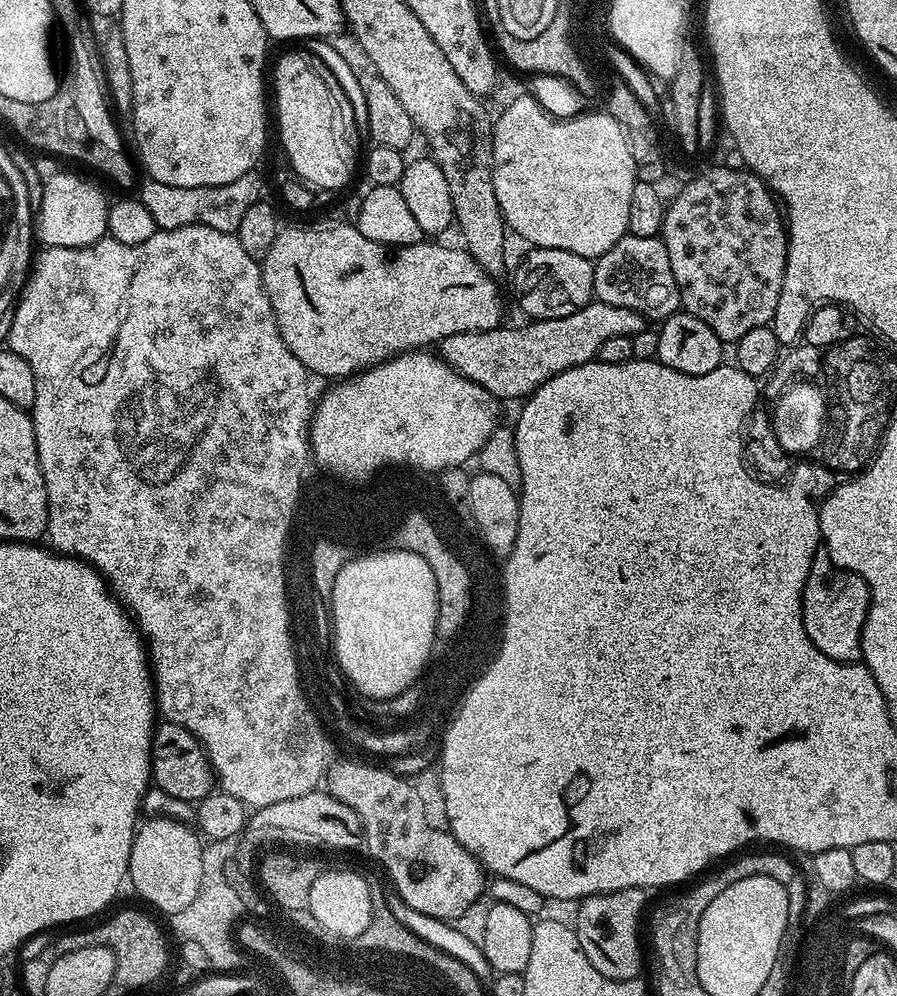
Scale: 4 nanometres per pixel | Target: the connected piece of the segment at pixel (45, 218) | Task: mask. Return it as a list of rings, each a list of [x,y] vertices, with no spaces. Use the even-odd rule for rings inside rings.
[[[53,171],[49,181],[42,184],[39,206],[34,212],[34,236],[41,240],[44,248],[85,248],[94,242],[105,239],[108,236],[108,206],[109,197],[104,197],[104,192],[96,184],[75,176],[72,172]]]

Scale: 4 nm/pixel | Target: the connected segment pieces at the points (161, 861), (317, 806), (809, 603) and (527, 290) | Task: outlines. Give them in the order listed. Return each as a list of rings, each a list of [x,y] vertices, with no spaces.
[[[169,816],[145,819],[137,827],[132,843],[127,879],[130,884],[132,880],[137,894],[158,911],[173,914],[185,910],[198,894],[205,870],[203,854],[206,848],[200,843],[197,829],[183,820],[171,820]]]
[[[327,790],[307,792],[298,798],[286,798],[286,802],[274,802],[265,808],[255,809],[250,816],[251,827],[256,827],[256,836],[260,840],[313,840],[313,845],[328,848],[352,848],[362,836],[358,814]]]
[[[817,548],[802,594],[802,622],[814,646],[835,661],[855,663],[861,657],[862,626],[866,622],[869,602],[867,582],[857,572],[837,568],[828,557],[827,548]]]
[[[533,247],[531,251],[516,272],[516,296],[520,299],[521,310],[528,315],[525,317],[537,320],[562,318],[574,314],[574,310],[586,306],[593,299],[593,261],[566,250]]]

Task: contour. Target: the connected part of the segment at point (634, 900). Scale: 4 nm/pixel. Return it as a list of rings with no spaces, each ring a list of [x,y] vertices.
[[[631,888],[630,890],[618,890],[617,892],[600,892],[597,896],[585,896],[575,905],[576,920],[574,927],[576,937],[580,943],[582,954],[590,958],[590,966],[598,970],[611,980],[634,980],[640,973],[640,915],[644,912],[645,889]]]

